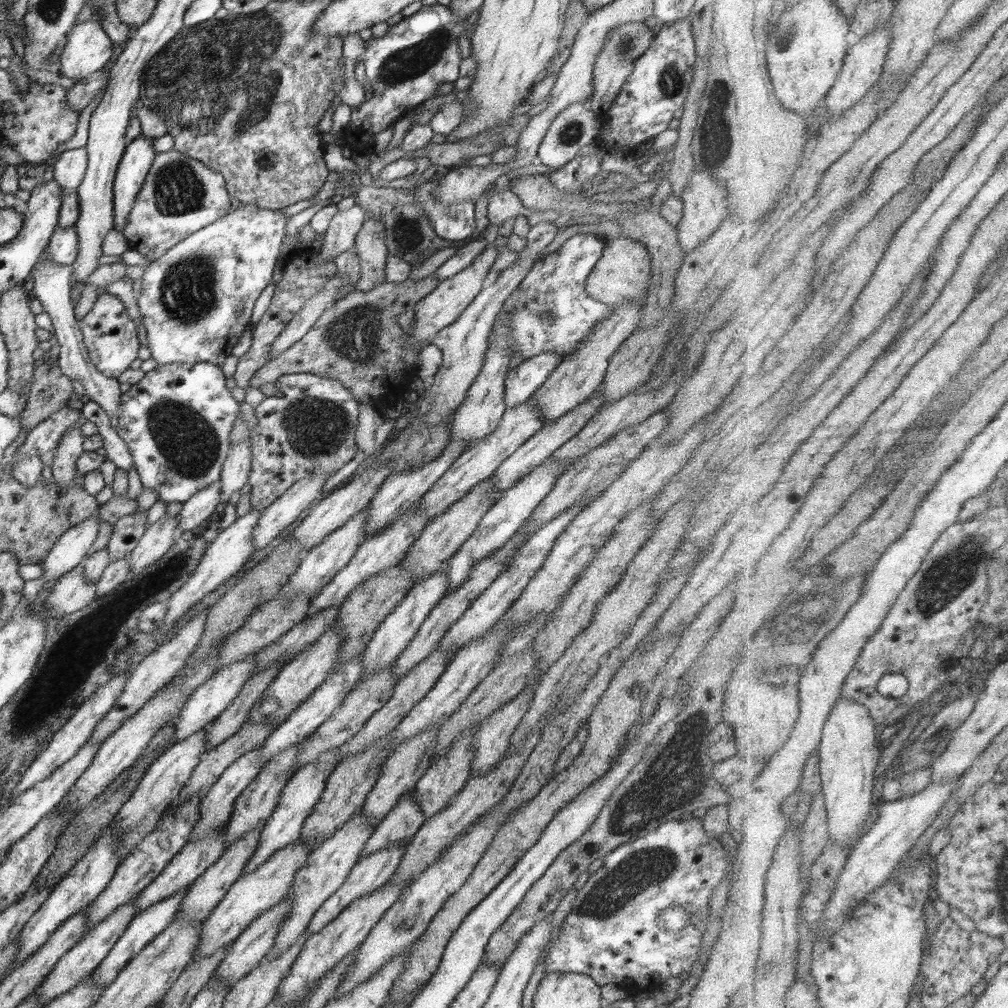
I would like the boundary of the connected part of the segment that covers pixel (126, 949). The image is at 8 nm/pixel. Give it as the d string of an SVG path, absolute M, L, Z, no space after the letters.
M189 886L183 888L154 904L154 906L149 906L146 910L141 910L136 913L134 918L130 921L127 929L122 933L122 936L114 943L114 946L110 949L108 956L103 959L103 962L96 968L96 971L92 974L93 982L99 982L99 984L105 984L108 986L113 982L114 979L118 977L120 971L124 969L130 963L130 961L142 950L145 946L148 946L149 942L152 942L158 933L161 933L170 923L173 922L173 918L176 911L179 910L180 903L184 896L186 896L186 891Z

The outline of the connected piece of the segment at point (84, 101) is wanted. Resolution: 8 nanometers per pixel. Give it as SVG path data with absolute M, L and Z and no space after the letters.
M112 63L104 65L96 74L92 73L84 80L77 82L67 94L69 107L73 111L81 112L94 98L98 92L102 92L107 87L109 81L109 71L113 67Z

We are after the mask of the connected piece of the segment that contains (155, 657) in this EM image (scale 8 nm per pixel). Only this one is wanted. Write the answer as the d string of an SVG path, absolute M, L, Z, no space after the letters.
M206 605L205 610L196 614L184 627L180 628L176 636L156 647L152 653L148 654L148 656L130 672L130 678L128 682L126 682L126 686L124 686L122 695L117 699L116 706L96 724L96 728L94 728L94 732L92 732L89 742L103 742L106 738L110 737L110 735L114 734L114 732L120 728L120 725L124 725L124 722L136 715L136 713L140 711L140 708L144 707L144 704L148 703L166 683L170 683L170 681L183 670L187 660L191 657L192 651L196 648L202 636L201 632L204 630L207 612L208 607Z

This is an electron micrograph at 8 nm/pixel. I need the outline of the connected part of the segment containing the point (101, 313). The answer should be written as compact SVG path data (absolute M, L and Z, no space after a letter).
M99 290L97 301L87 315L79 321L79 327L90 362L104 376L117 379L138 358L141 345L138 342L136 325L128 317L124 303L113 293Z

